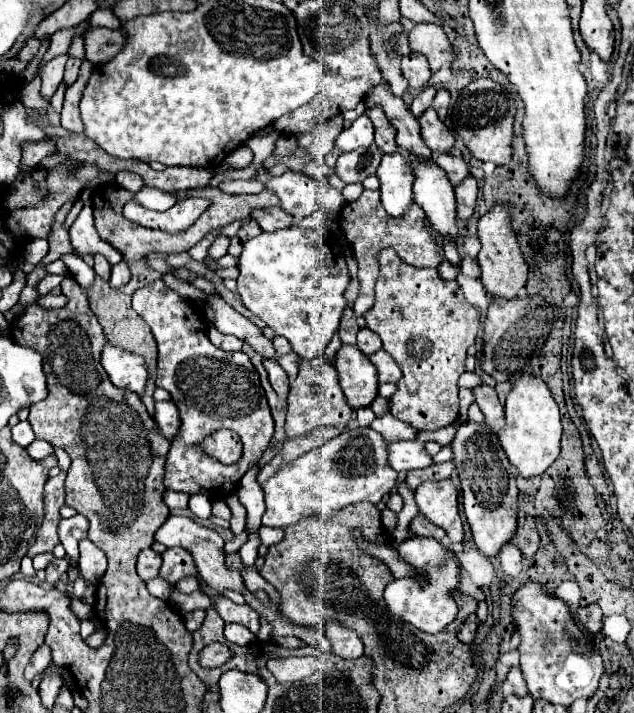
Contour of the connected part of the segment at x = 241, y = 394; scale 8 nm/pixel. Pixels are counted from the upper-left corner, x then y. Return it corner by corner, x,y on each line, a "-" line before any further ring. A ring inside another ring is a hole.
155,280
155,282
147,284
145,288
137,290
133,294
133,310
149,324
149,328
157,340
157,346
159,346
155,384
159,388
165,388
171,394
173,402
179,408
179,414
181,414
181,428
179,428
177,436
173,438
173,446
169,450
167,464
165,464
165,488
175,490
175,492
185,492
185,494
197,494
197,492
205,490
207,496
213,500
229,496
231,492
237,490
243,474
261,458
261,454
265,452
265,448
269,446
271,436
273,436
273,416
267,406
267,398
263,396
263,388
261,388
257,370
253,368
247,354
225,352
225,350
213,346
211,340
207,338
207,322
203,318
201,308
197,308
187,298
181,298
177,292
167,288
167,284
163,280
-
219,428
229,428
229,430
237,432
243,442
243,456
239,462
235,462
231,466
223,466
217,460
207,458
203,452
199,452
195,448
207,434
211,434

